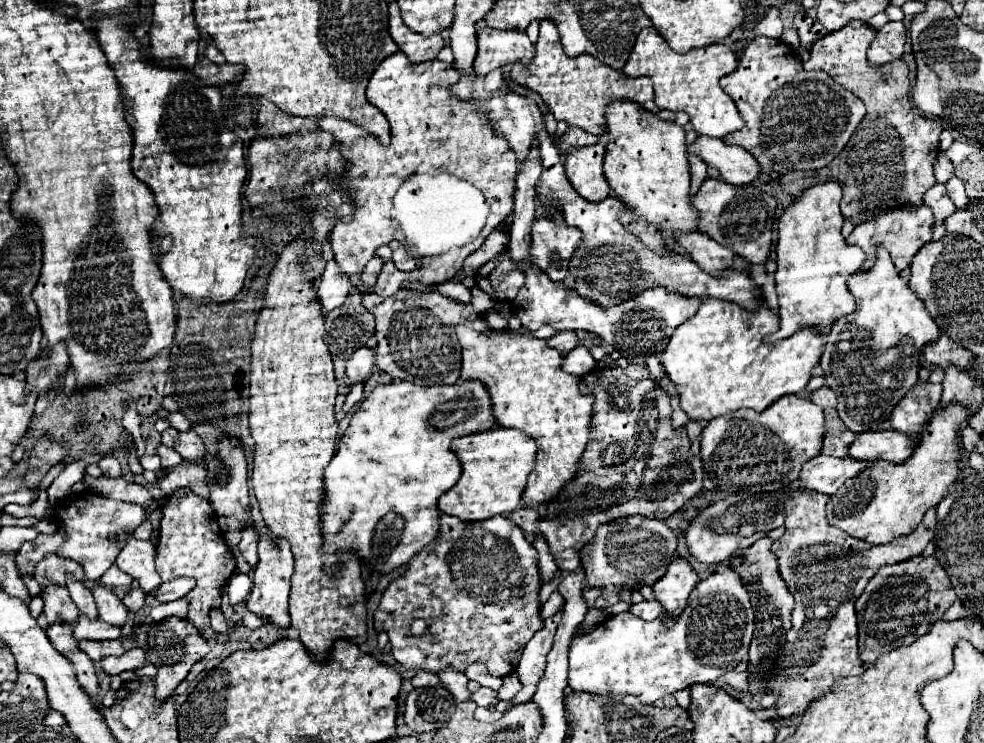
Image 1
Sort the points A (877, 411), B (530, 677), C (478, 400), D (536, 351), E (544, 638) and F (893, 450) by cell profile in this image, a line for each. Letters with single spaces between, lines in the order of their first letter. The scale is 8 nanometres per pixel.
A
B E
C
D
F

